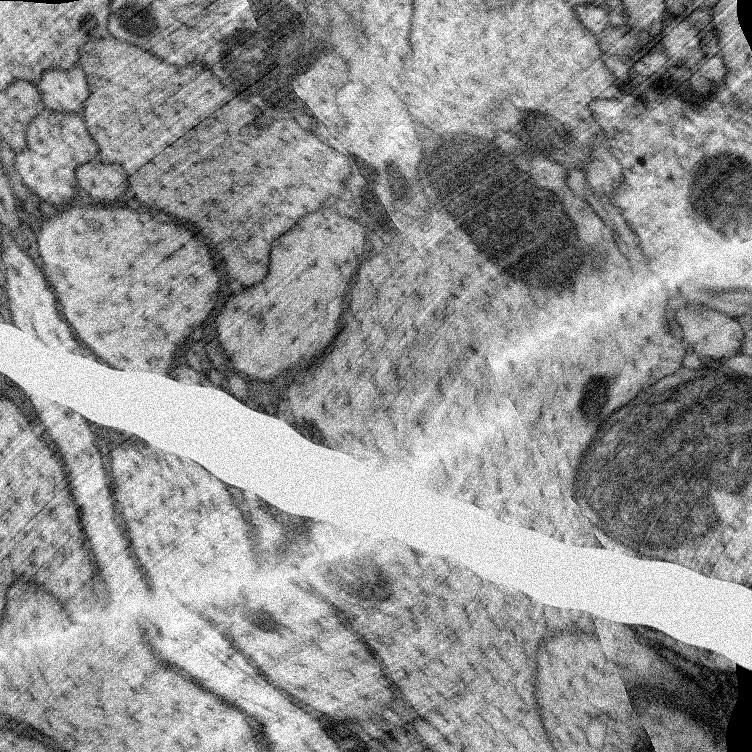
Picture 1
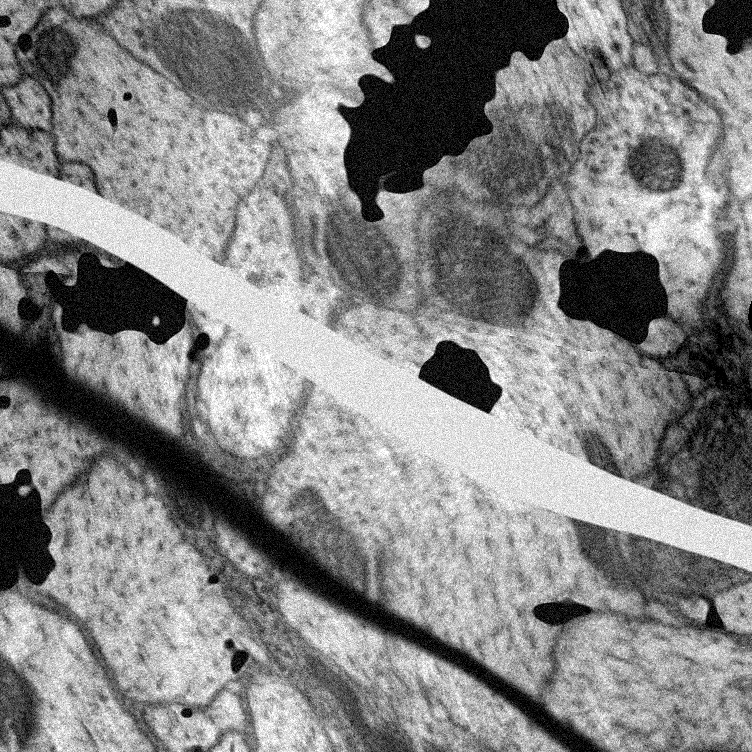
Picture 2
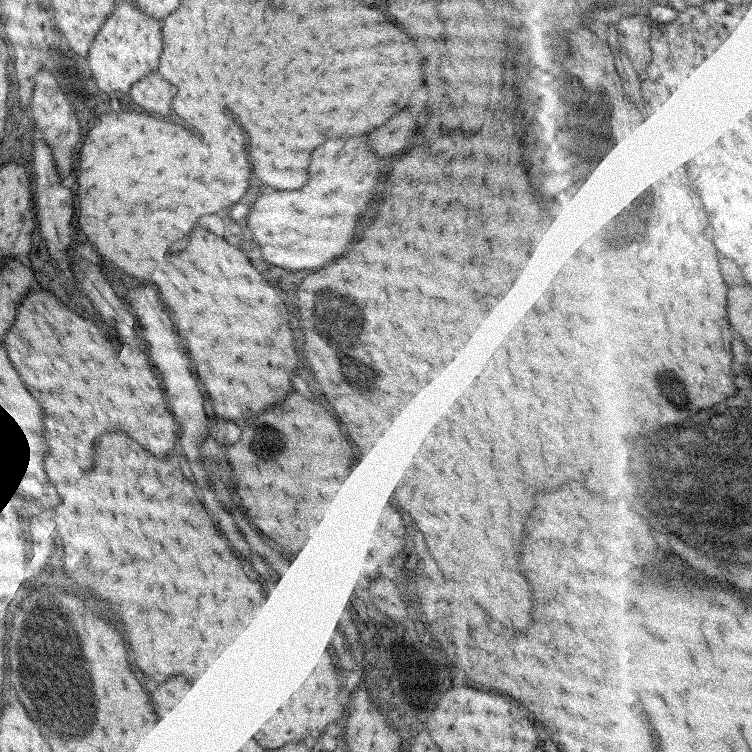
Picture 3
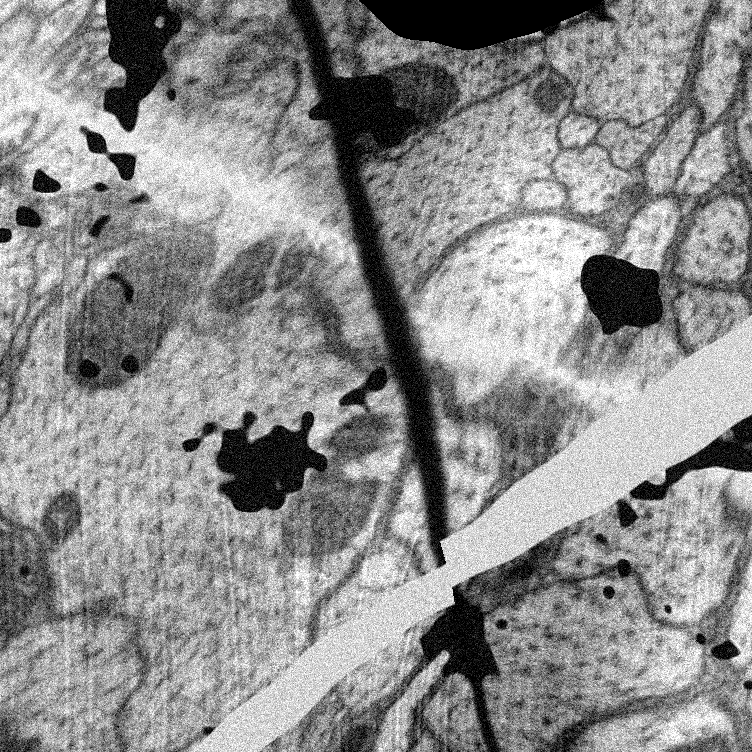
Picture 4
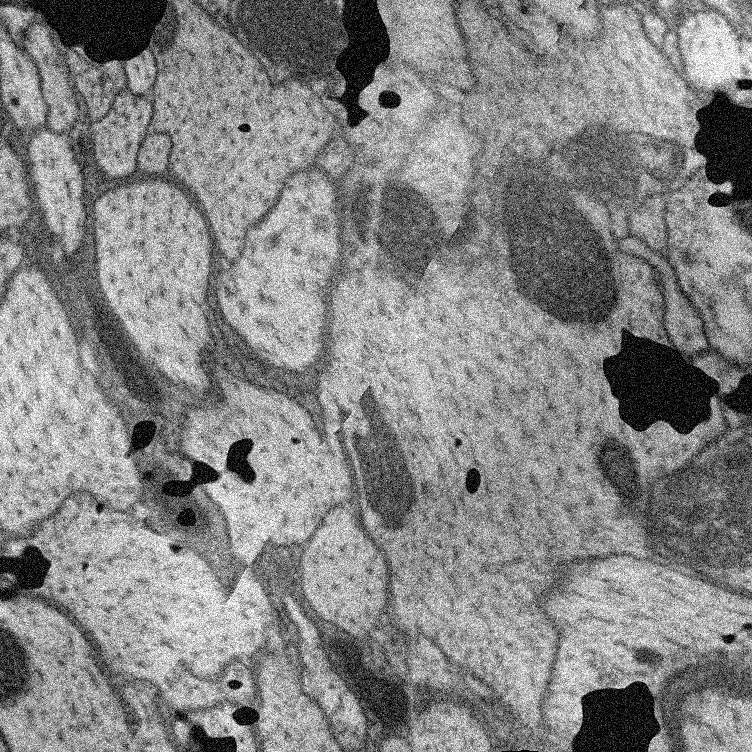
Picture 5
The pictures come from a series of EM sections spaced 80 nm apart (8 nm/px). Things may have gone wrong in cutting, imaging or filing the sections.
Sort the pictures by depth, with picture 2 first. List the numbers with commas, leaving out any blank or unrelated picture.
2, 5, 4, 1, 3

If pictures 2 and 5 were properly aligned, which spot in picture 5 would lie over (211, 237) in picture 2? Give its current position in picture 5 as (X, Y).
(256, 214)

